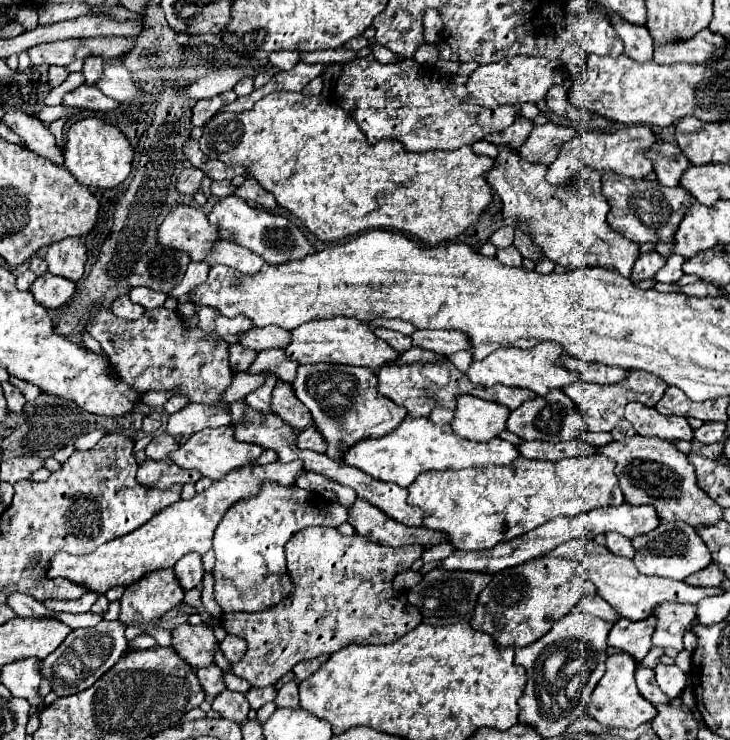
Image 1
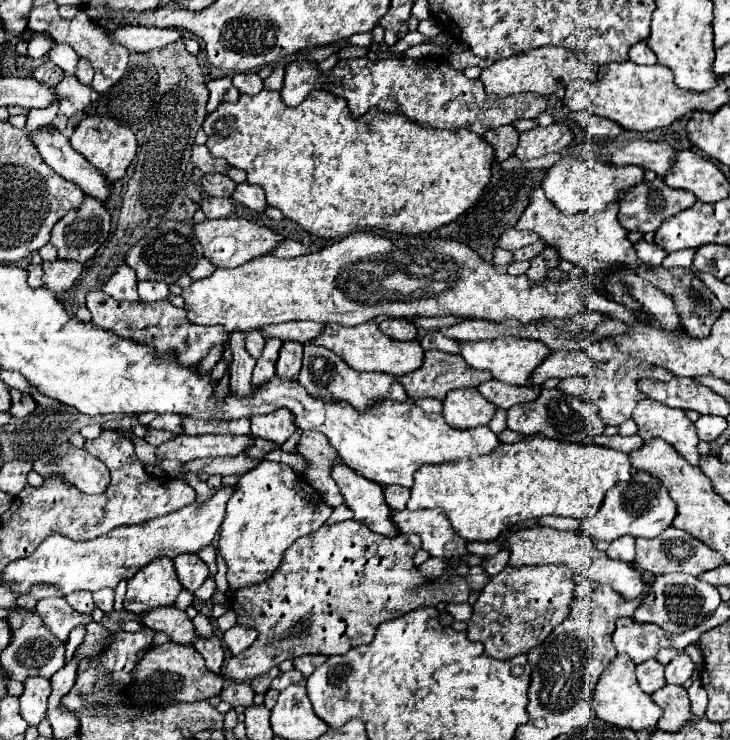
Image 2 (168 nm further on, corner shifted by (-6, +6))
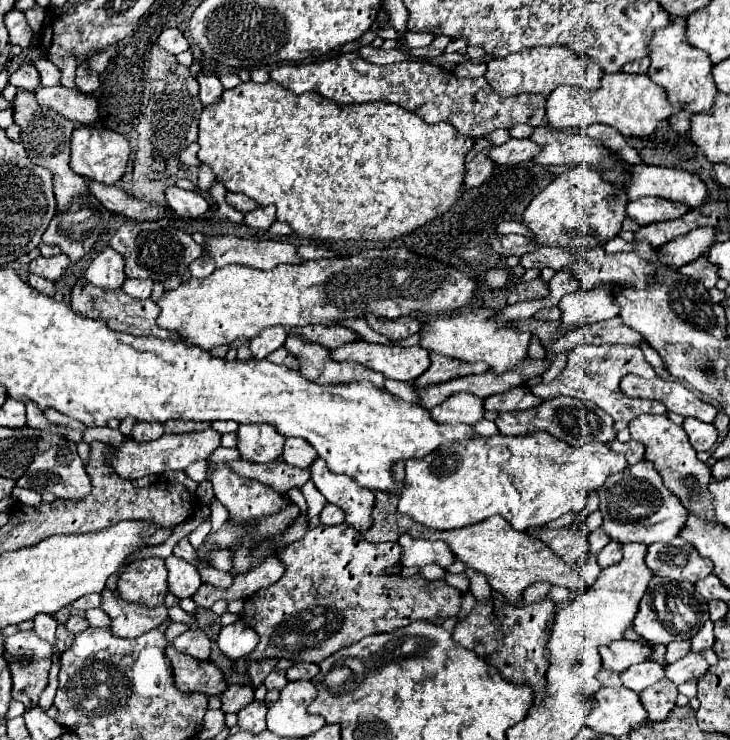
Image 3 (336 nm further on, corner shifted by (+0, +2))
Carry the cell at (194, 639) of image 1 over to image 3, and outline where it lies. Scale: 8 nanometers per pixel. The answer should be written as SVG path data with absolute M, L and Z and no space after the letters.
M108 589L102 591L102 609L112 619L112 633L116 637L138 637L150 629L168 621L168 609L162 607L142 607L126 603L118 597L118 593L110 593Z

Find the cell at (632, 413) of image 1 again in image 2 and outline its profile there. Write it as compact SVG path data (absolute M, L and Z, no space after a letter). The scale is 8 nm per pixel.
M644 399L634 409L632 419L638 425L638 435L648 439L664 439L670 443L690 465L698 465L698 435L694 423L684 415L682 409L666 407L664 403Z

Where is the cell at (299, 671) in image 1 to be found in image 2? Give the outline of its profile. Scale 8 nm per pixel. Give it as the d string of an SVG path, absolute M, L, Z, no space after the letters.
M302 655L302 657L296 657L294 659L294 667L304 675L304 677L310 677L312 671L316 669L316 661L322 659L318 655Z

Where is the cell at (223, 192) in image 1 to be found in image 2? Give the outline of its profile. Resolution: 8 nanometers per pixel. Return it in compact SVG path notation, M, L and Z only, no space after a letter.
M240 183L236 187L236 193L232 195L236 199L236 203L244 205L250 211L258 211L264 213L266 211L266 199L264 199L264 191L258 185L248 185L248 183Z

